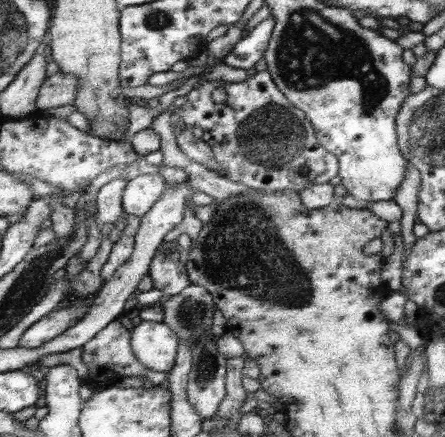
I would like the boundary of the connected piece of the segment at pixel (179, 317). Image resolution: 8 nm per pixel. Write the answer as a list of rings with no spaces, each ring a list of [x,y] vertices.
[[[190,282],[186,289],[172,298],[166,298],[161,306],[164,309],[162,323],[172,327],[180,340],[190,344],[192,362],[191,371],[187,377],[186,393],[190,405],[193,405],[195,412],[201,415],[202,421],[208,420],[216,415],[219,403],[227,394],[225,386],[226,373],[228,373],[227,358],[216,350],[214,335],[208,334],[208,331],[212,331],[213,316],[216,310],[214,298],[204,287]]]

